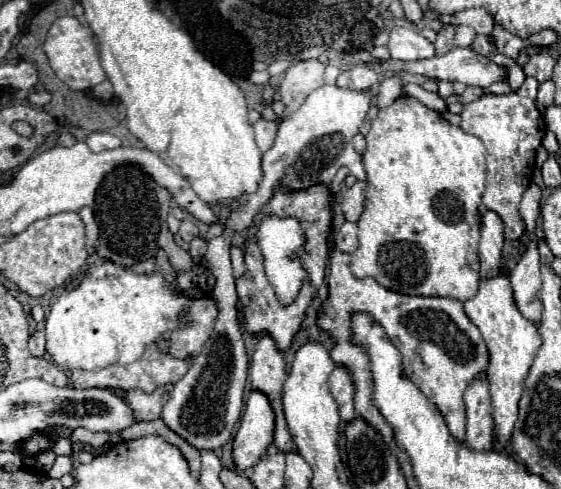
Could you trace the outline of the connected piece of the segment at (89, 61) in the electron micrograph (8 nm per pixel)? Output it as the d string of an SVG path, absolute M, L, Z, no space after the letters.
M57 17L53 25L47 31L47 39L43 45L43 51L49 59L49 65L53 67L55 75L67 83L73 91L93 89L101 81L105 81L105 71L99 65L99 53L97 45L93 41L93 31L85 25L81 25L75 17Z

